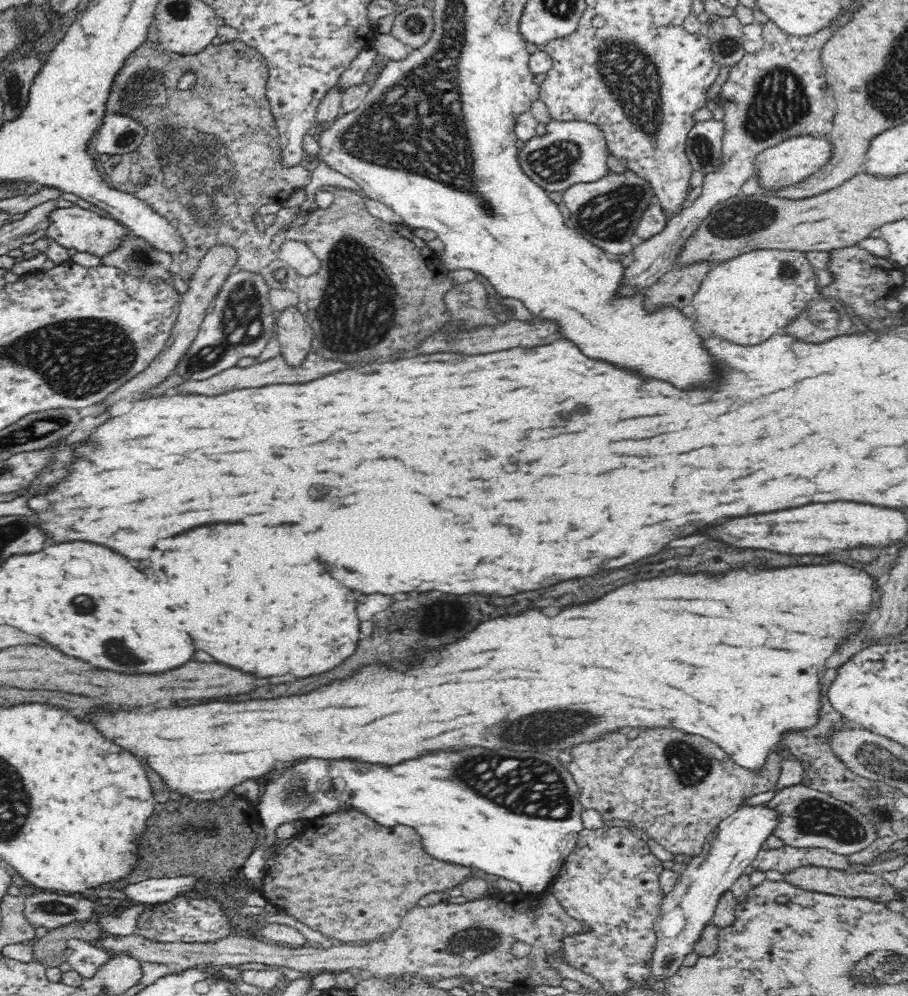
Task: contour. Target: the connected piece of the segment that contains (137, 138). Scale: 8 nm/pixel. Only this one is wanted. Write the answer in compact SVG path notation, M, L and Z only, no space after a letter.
M108 112L93 142L104 158L113 154L134 152L146 136L146 127L138 119L120 113Z

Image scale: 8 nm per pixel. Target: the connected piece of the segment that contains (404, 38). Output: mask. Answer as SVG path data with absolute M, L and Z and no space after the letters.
M410 6L396 15L390 34L415 49L430 38L432 31L432 11L424 6Z

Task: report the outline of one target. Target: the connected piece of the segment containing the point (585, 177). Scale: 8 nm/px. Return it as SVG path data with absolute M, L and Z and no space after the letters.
M551 119L545 127L546 133L534 135L517 148L519 167L538 186L546 191L562 192L574 183L594 182L610 171L606 167L609 150L602 131L595 124Z

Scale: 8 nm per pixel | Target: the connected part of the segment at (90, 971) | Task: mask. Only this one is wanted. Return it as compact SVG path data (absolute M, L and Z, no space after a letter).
M68 939L67 944L70 949L67 958L70 968L76 970L83 979L92 978L100 964L111 957L111 953L80 939Z

